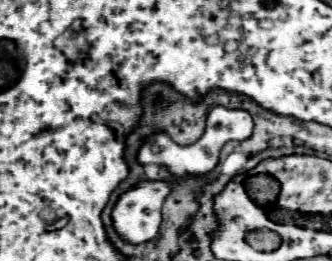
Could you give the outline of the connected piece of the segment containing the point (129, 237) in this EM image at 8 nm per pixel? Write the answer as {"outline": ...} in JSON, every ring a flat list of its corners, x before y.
{"outline":[[140,180,132,190,120,194,112,208,112,226,128,244,142,244,158,234,160,206,168,196,166,182]]}

